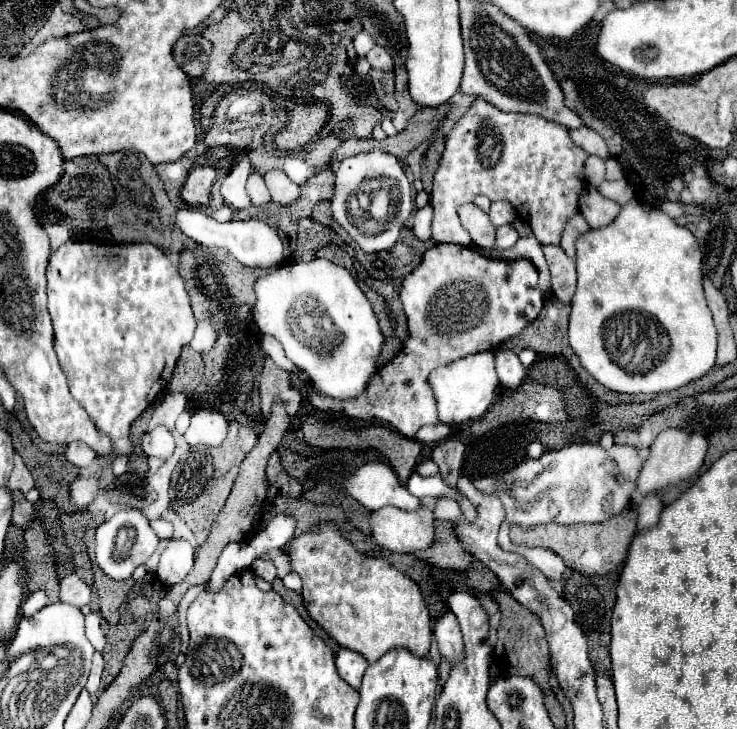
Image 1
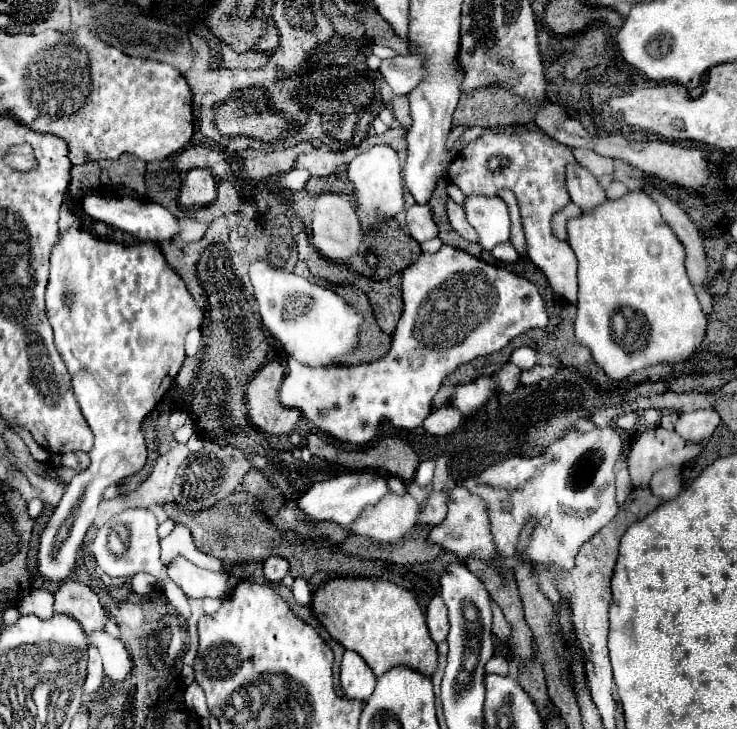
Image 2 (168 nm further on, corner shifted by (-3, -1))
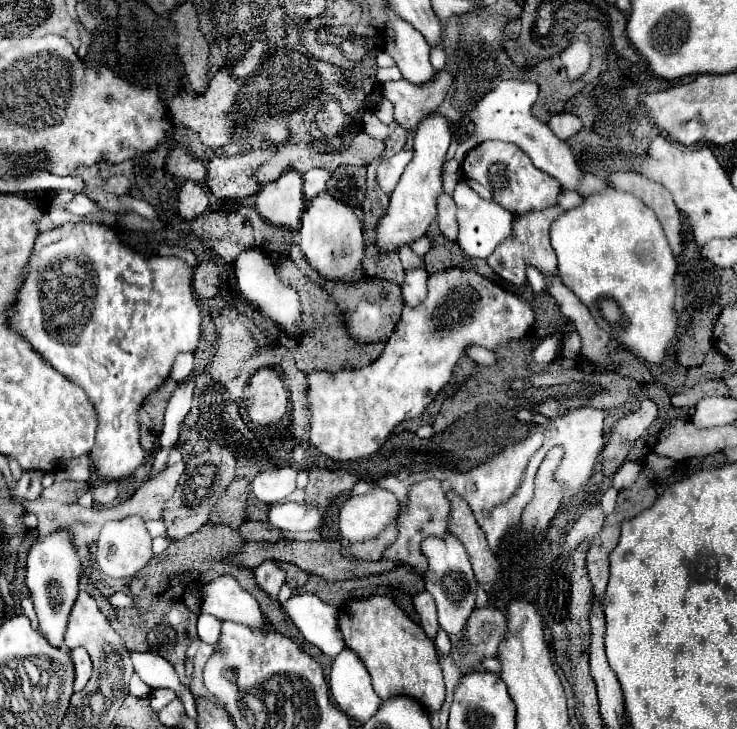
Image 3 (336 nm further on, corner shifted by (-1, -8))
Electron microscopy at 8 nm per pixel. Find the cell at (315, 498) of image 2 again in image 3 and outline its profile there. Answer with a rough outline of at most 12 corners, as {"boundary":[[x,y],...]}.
{"boundary":[[276,504],[268,518],[282,532],[320,530],[320,508]]}

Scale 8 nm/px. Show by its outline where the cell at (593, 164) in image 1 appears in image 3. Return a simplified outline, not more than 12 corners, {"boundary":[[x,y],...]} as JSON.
{"boundary":[[636,172],[608,182],[654,210],[674,254],[684,250],[682,220],[670,192]]}

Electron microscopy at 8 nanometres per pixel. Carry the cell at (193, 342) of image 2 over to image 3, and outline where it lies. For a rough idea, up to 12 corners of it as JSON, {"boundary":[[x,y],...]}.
{"boundary":[[192,352],[180,354],[170,378],[178,382],[192,374]]}

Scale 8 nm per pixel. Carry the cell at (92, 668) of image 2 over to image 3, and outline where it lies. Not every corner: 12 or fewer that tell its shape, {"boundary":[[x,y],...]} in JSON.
{"boundary":[[74,648],[74,692],[80,692],[90,676],[92,664],[84,648]]}

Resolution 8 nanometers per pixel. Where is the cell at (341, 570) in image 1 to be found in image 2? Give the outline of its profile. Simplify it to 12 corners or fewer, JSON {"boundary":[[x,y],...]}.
{"boundary":[[338,577],[312,611],[376,677],[432,677],[436,643],[408,589]]}

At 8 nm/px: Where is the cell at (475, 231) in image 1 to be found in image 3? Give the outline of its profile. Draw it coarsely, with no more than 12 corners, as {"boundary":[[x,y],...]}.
{"boundary":[[438,196],[438,228],[448,240],[458,238],[456,204]]}

